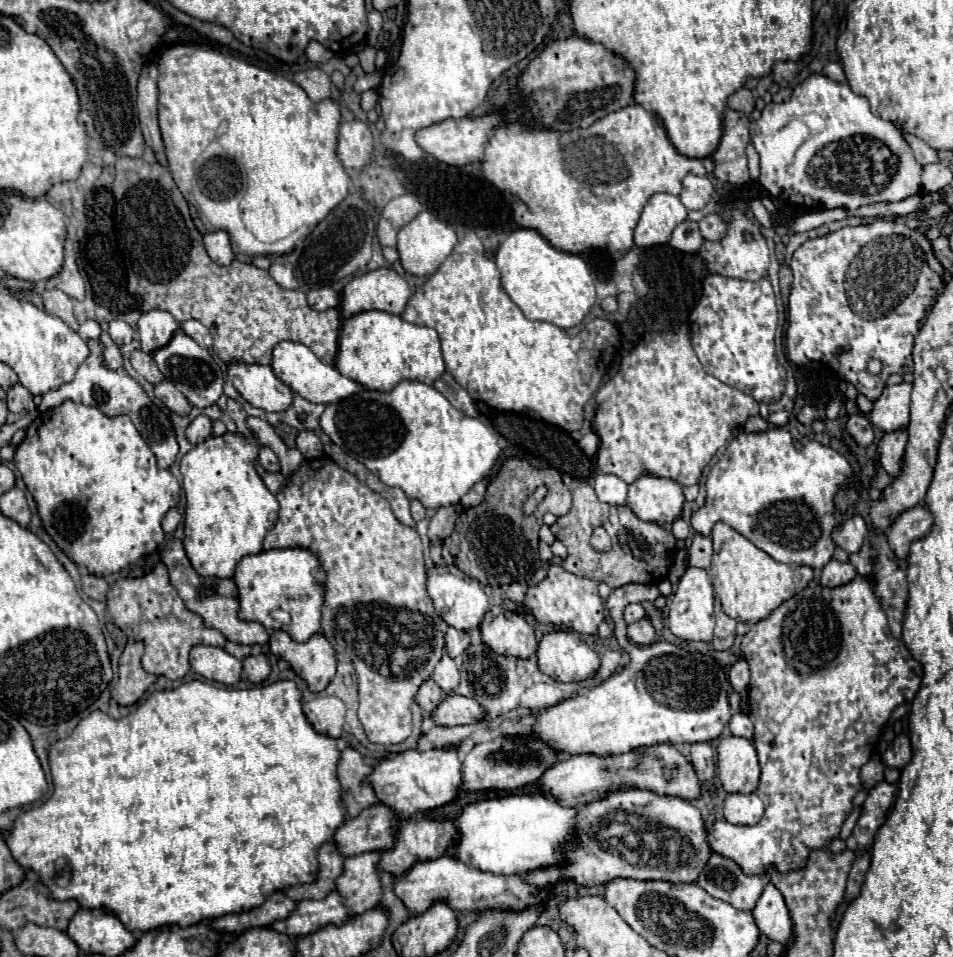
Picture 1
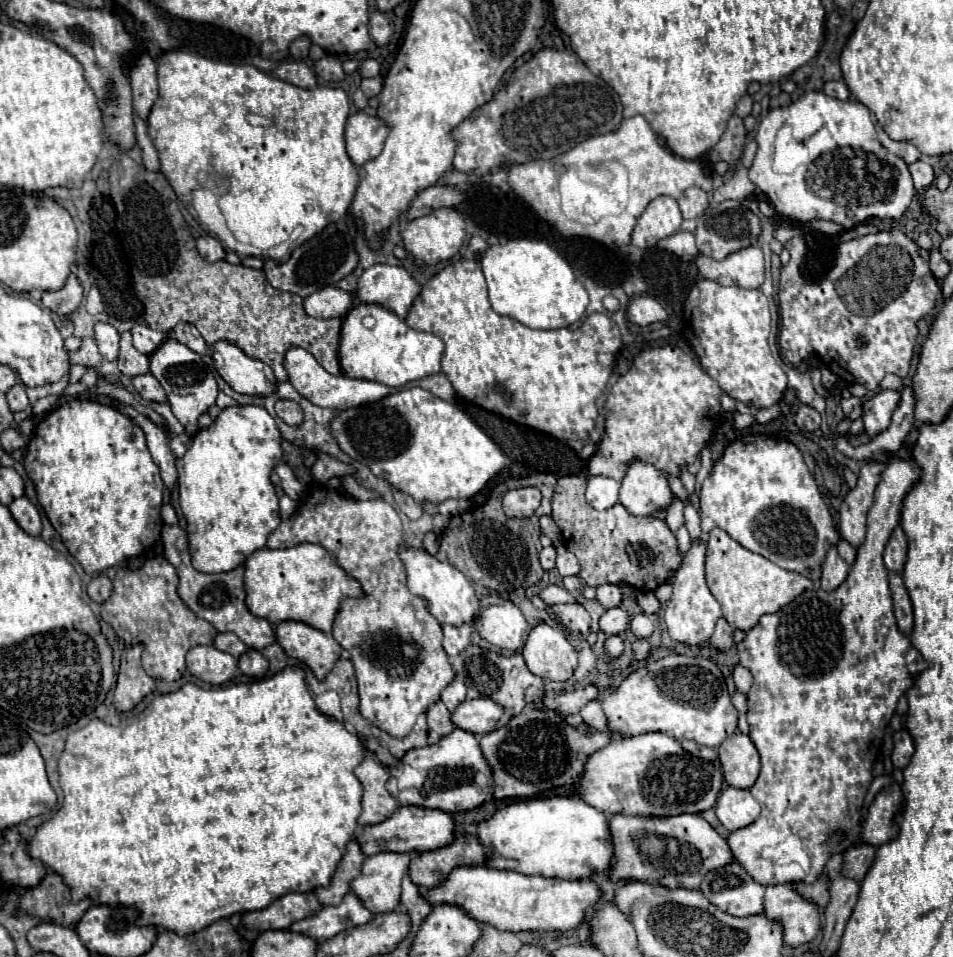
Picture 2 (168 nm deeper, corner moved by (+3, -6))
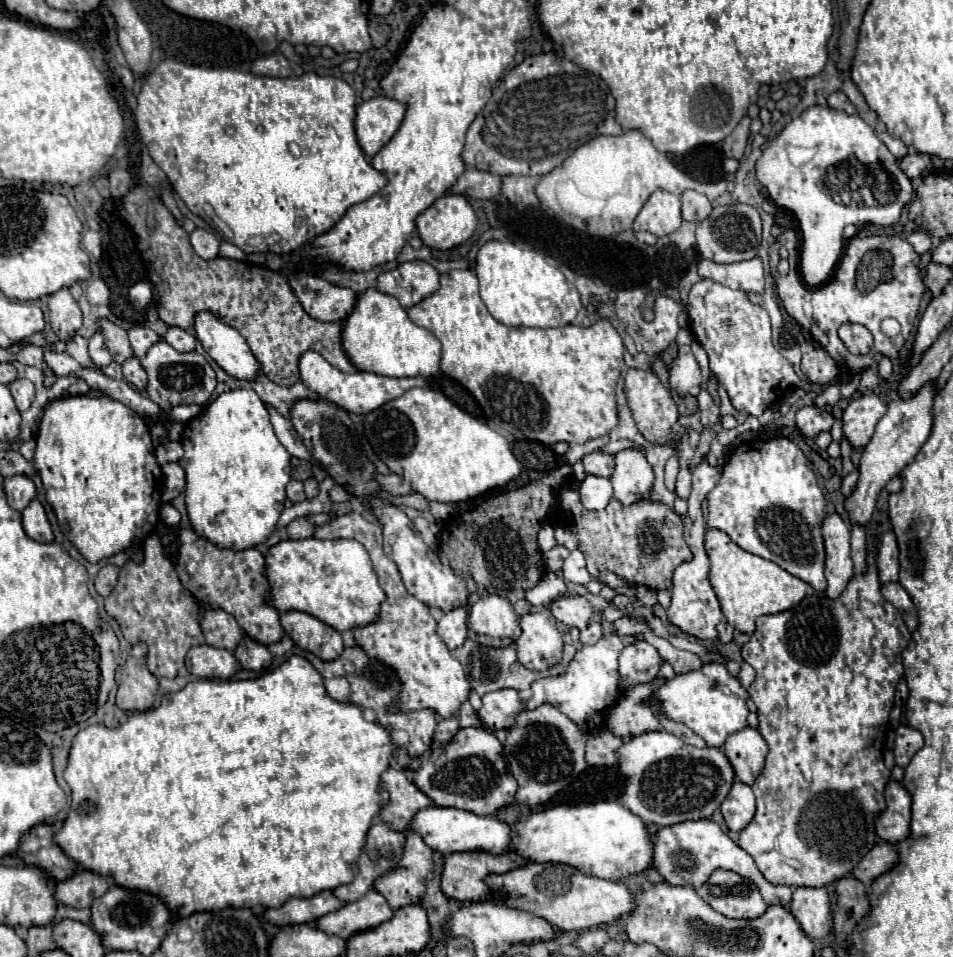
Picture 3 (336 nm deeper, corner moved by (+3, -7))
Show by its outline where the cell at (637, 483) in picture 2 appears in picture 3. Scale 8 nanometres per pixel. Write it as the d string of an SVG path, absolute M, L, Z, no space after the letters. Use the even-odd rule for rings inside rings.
M627 448L615 454L615 472L611 482L613 498L623 504L633 504L649 498L653 486L653 468L641 450Z

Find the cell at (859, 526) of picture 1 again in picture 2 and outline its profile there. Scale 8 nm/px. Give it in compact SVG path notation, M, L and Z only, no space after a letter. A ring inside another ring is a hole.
M867 463L861 467L859 483L853 491L847 493L841 505L841 523L839 523L839 537L849 541L853 547L863 545L865 541L865 517L873 503L873 491L879 483L881 471L887 463Z

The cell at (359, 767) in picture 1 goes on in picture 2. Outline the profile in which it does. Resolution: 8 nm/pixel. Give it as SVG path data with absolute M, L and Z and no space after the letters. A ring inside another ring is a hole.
M363 759L353 775L361 781L363 785L363 811L357 819L359 825L373 825L379 823L383 819L387 819L399 805L397 801L389 795L389 791L385 789L385 783L389 779L389 773L383 765L379 765L373 759Z

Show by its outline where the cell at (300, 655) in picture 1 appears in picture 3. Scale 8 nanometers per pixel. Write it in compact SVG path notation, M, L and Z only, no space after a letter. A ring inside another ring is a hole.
M283 612L281 626L295 640L295 644L315 652L323 660L335 660L343 652L341 634L307 612Z

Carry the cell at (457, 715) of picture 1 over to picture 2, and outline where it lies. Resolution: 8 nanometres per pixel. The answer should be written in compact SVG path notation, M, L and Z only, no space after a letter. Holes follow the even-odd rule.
M473 699L457 705L457 709L451 713L451 721L463 731L485 735L499 725L503 713L503 707L499 707L491 699Z

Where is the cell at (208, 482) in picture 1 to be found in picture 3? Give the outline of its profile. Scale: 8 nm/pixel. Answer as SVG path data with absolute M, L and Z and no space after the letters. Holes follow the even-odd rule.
M249 388L219 394L207 410L183 426L181 444L185 454L179 464L187 474L185 502L193 530L213 544L225 544L225 548L253 548L265 542L283 512L285 486L291 480L291 454L277 440L263 400Z

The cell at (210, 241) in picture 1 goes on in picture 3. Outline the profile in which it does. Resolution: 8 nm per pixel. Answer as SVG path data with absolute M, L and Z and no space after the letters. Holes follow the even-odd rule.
M195 228L191 232L191 246L205 260L217 258L217 254L219 254L219 238L205 228Z

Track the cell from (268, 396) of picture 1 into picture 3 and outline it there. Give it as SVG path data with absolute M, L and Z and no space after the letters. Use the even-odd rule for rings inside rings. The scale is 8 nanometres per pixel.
M211 312L195 314L195 336L205 352L239 380L255 380L259 376L259 364L251 354L245 338L229 324L215 318Z

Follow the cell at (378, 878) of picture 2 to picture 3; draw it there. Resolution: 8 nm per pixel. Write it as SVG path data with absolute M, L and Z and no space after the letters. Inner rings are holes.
M411 832L407 836L405 860L401 860L401 868L397 868L397 872L389 872L389 876L381 876L375 890L389 900L393 910L399 906L419 904L427 882L433 878L433 856L435 850L423 842L421 834Z

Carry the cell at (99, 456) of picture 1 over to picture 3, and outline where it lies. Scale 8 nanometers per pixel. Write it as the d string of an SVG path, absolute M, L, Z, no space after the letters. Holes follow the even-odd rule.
M65 396L51 402L39 424L37 452L33 460L53 506L63 534L75 544L81 556L89 562L99 562L117 552L123 552L133 542L145 540L157 526L163 474L155 460L153 442L147 422L127 404L111 396Z

